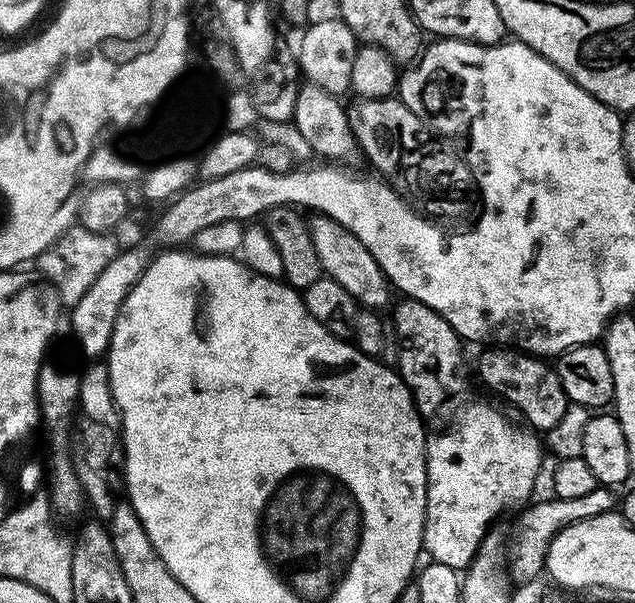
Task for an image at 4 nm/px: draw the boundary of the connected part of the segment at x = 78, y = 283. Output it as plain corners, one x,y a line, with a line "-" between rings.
73,224
57,238
56,242
37,258
39,273
56,289
61,305
71,308
85,295
90,285
98,278
103,268
110,264
120,251
120,244
111,233
90,231
84,226

